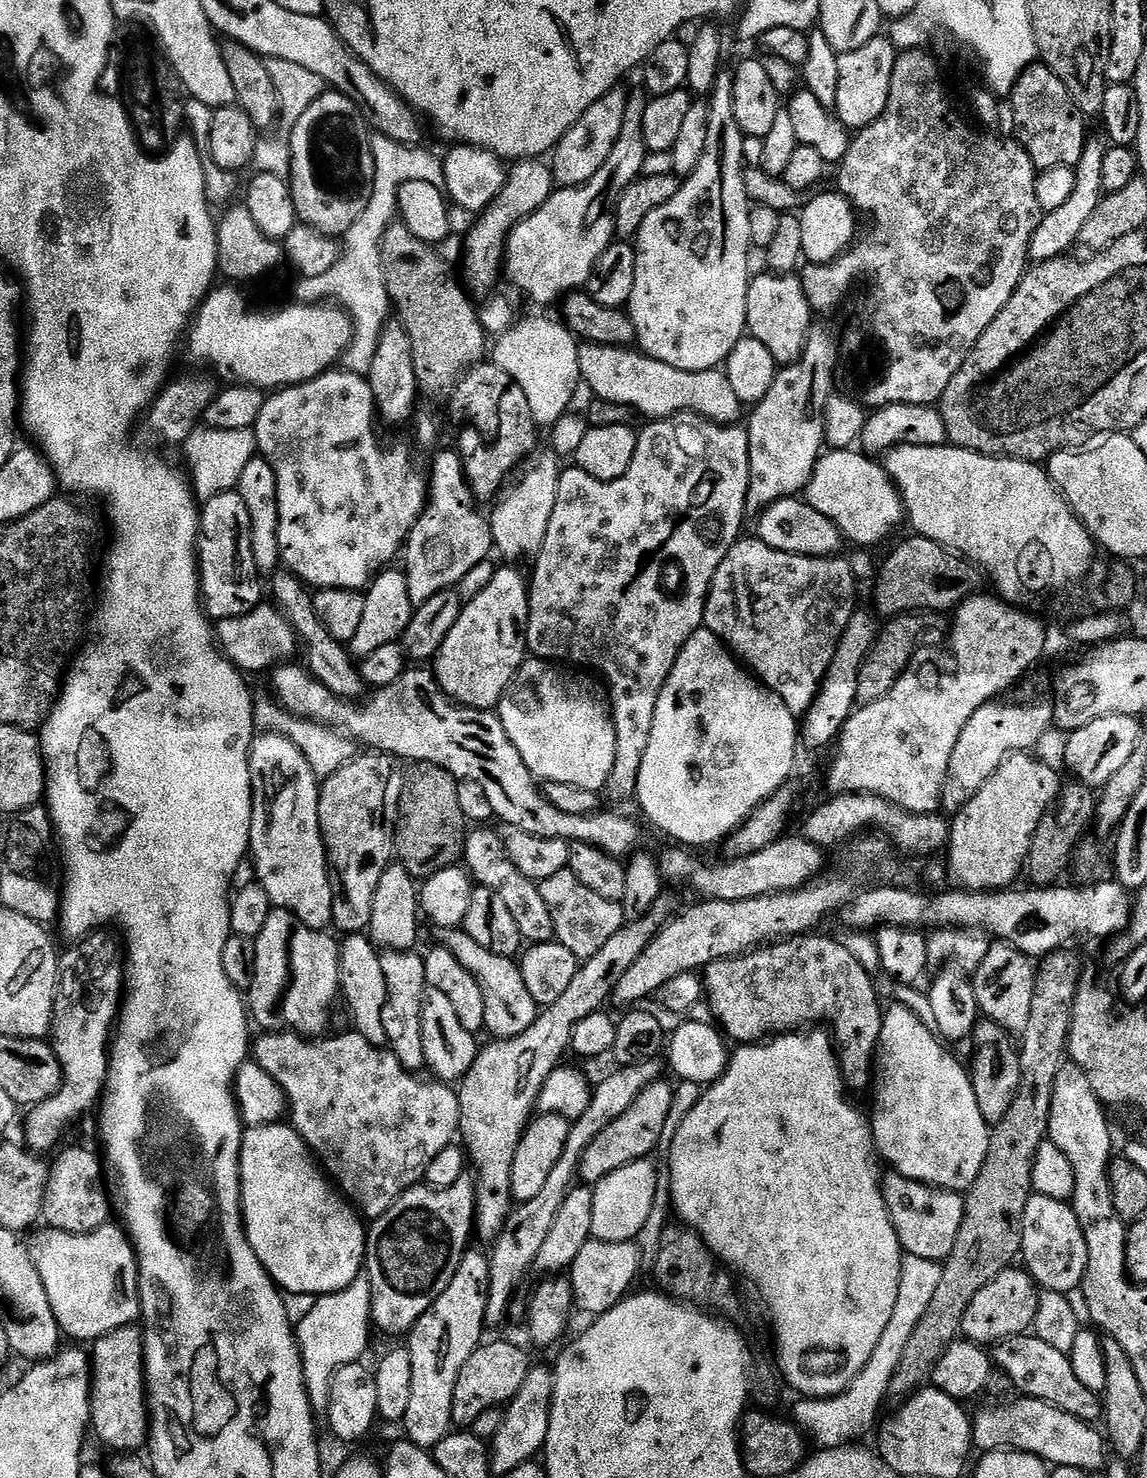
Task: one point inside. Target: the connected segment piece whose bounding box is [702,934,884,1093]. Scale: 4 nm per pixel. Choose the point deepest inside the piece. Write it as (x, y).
(779, 987)

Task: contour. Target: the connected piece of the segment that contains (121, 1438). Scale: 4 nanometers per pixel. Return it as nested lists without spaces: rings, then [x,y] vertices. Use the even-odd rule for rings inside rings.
[[[127,1324],[118,1330],[110,1330],[98,1338],[90,1348],[92,1361],[92,1422],[91,1431],[116,1454],[136,1454],[150,1440],[150,1417],[148,1414],[148,1389],[144,1374],[144,1329],[136,1324]]]

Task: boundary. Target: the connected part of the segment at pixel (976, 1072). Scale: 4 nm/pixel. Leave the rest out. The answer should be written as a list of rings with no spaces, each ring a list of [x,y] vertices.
[[[987,1018],[977,1019],[970,1037],[971,1044],[970,1075],[978,1098],[978,1110],[982,1110],[982,1118],[989,1126],[995,1126],[1002,1122],[1002,1118],[1006,1118],[1010,1106],[1014,1106],[1014,1098],[1020,1085],[1020,1054],[1014,1043],[1013,1033]]]

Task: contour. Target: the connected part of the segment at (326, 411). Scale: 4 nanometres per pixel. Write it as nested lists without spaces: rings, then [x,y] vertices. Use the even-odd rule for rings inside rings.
[[[325,370],[320,376],[312,380],[305,380],[302,384],[281,387],[273,391],[265,399],[262,414],[256,419],[256,447],[259,455],[274,466],[274,474],[278,478],[278,544],[280,546],[280,559],[283,567],[299,576],[305,585],[313,589],[322,588],[354,588],[363,589],[392,559],[401,555],[402,549],[408,539],[416,520],[424,513],[424,506],[428,503],[428,482],[425,473],[420,473],[418,465],[412,461],[412,456],[404,448],[384,449],[376,437],[376,424],[378,413],[374,394],[370,390],[367,379],[361,373],[351,370],[336,372]]]

